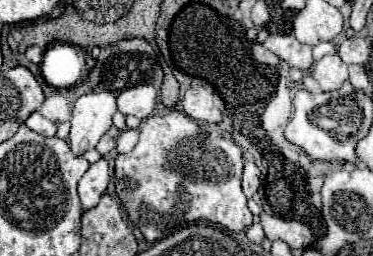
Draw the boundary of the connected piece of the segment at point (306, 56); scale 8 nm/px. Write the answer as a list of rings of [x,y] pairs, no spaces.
[[[268,36],[264,46],[278,58],[286,60],[288,66],[298,70],[308,70],[312,66],[312,48],[300,44],[294,36]]]

